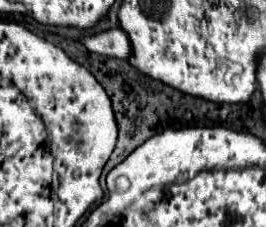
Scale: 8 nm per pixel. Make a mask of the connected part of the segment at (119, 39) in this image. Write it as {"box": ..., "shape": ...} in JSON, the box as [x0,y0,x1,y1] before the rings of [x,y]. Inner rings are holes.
{"box":[83,28,133,60],"shape":[[[113,28],[107,32],[95,34],[95,36],[87,36],[87,38],[83,38],[83,44],[87,46],[89,52],[119,58],[119,60],[129,60],[133,54],[131,40],[129,40],[127,32],[121,28]]]}

